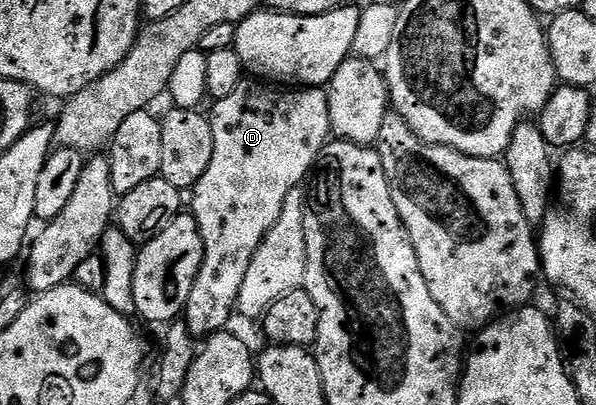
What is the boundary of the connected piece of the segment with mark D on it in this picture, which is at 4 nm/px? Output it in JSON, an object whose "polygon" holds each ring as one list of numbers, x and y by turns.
{"polygon":[[252,79,241,83,234,95,226,95,226,99,211,106,214,155,210,159,206,175,198,179,196,188,190,193,190,197,193,197,190,212,204,239,204,262,182,314,184,324,197,339,207,338,229,328,228,320,232,313,234,317,237,312,242,283,246,283,246,273,250,271,250,263,258,247,274,223,278,223,286,199,299,190,296,188,303,183,304,176,307,173,309,176,315,170,316,161,330,140,332,124,327,92,320,87,296,87,291,90,293,93,283,93,282,90,284,89]]}

